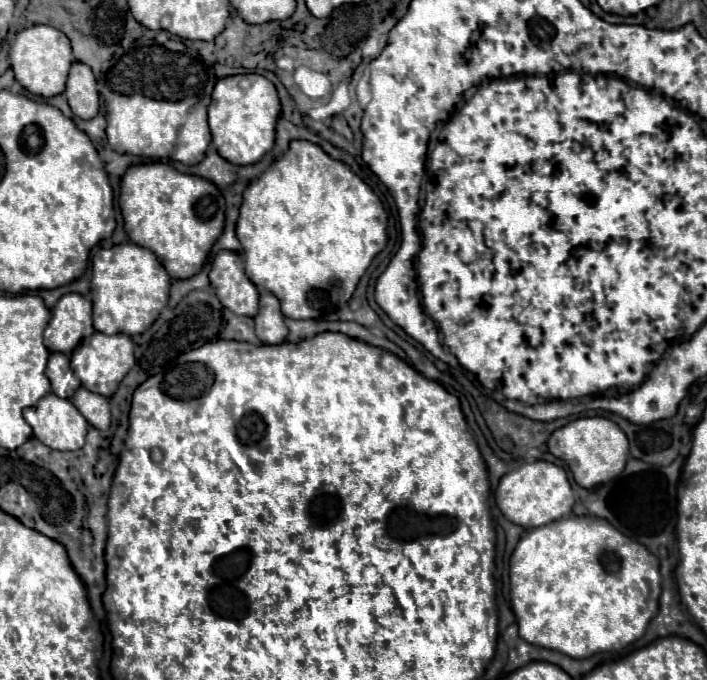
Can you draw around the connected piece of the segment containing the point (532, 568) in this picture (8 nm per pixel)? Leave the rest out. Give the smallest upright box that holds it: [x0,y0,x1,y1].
[510,516,662,658]

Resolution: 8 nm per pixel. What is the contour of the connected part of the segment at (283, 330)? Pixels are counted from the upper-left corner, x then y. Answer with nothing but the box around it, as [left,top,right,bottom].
[254,292,288,344]

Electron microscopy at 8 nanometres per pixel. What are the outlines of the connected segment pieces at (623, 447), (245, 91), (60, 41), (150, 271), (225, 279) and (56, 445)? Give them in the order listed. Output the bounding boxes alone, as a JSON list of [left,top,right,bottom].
[[548,416,628,488],[208,74,280,164],[10,24,74,98],[92,242,170,334],[210,250,258,316],[24,394,88,450]]

